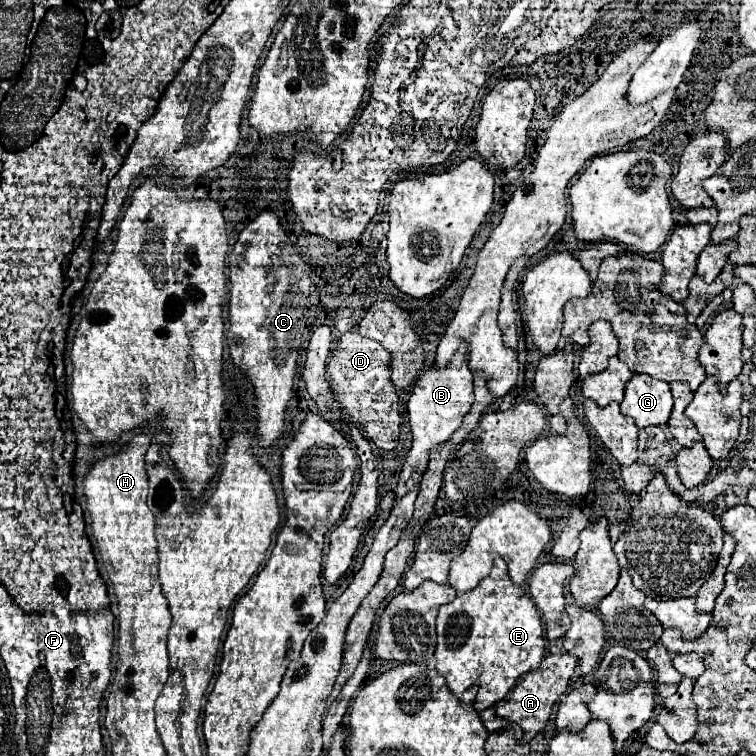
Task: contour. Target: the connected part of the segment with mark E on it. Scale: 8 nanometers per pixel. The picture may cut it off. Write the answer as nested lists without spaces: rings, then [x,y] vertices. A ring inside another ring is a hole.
[[[502,558],[494,560],[492,572],[474,590],[456,596],[450,604],[440,608],[436,628],[436,670],[458,696],[478,684],[478,712],[504,700],[514,688],[518,676],[540,666],[546,650],[542,616],[532,598],[528,598],[520,586],[512,584]]]

